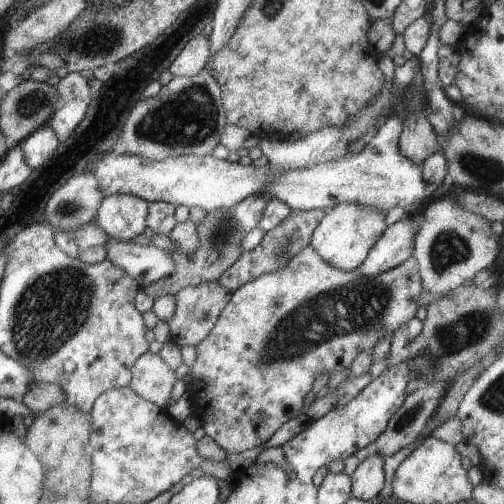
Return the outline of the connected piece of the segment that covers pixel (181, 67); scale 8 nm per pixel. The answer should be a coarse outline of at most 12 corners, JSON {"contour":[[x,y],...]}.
{"contour":[[196,35],[172,62],[172,76],[198,74],[210,58],[209,38]]}

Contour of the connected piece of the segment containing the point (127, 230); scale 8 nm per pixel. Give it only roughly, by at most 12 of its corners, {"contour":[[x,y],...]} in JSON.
{"contour":[[108,195],[94,222],[112,240],[137,241],[149,202]]}

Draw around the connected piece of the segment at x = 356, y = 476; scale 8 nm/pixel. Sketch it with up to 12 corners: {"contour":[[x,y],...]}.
{"contour":[[372,453],[351,474],[351,496],[375,499],[384,460]]}

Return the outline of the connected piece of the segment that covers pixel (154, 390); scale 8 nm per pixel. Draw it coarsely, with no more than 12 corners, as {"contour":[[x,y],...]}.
{"contour":[[146,351],[132,365],[129,387],[168,408],[175,372],[159,353]]}

